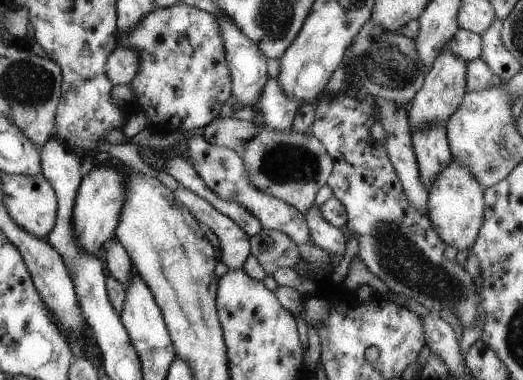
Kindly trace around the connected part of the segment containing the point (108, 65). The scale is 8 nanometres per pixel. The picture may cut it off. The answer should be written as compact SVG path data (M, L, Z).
M116 45L103 66L105 77L113 85L129 83L137 73L139 58L132 47Z

